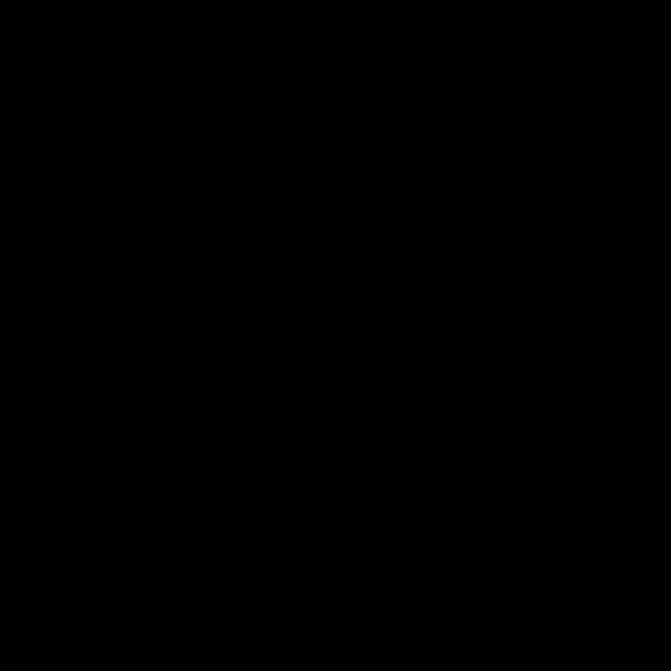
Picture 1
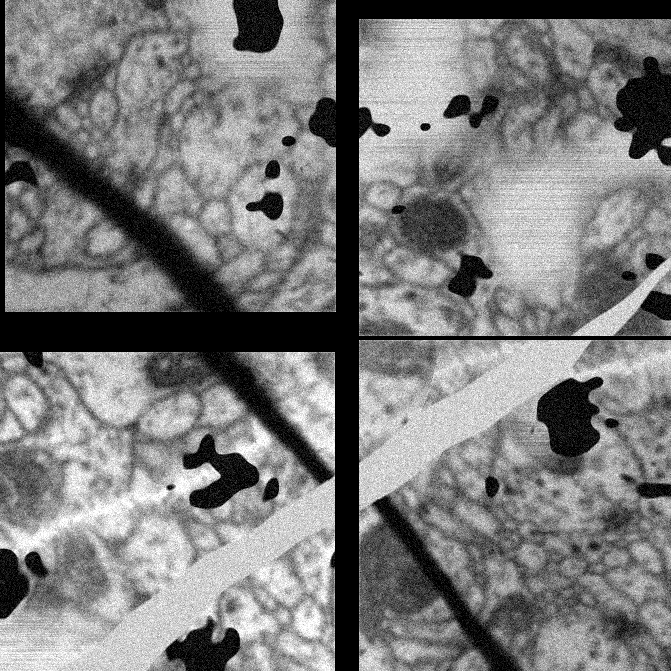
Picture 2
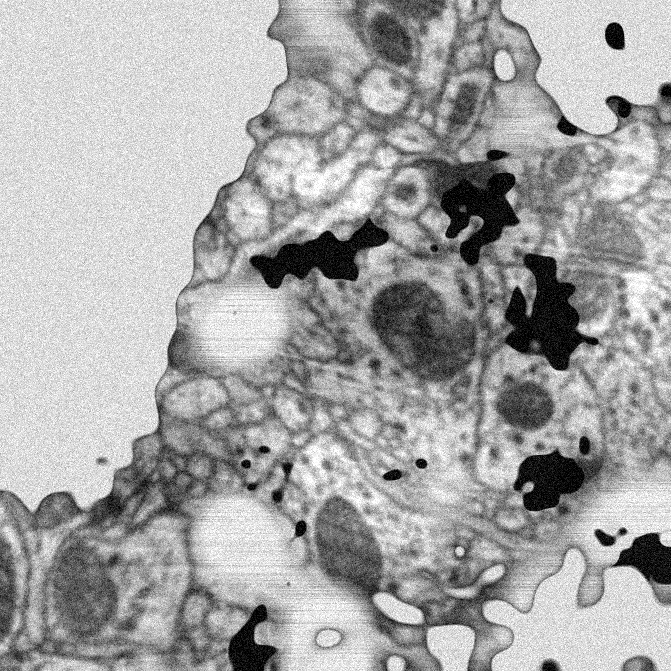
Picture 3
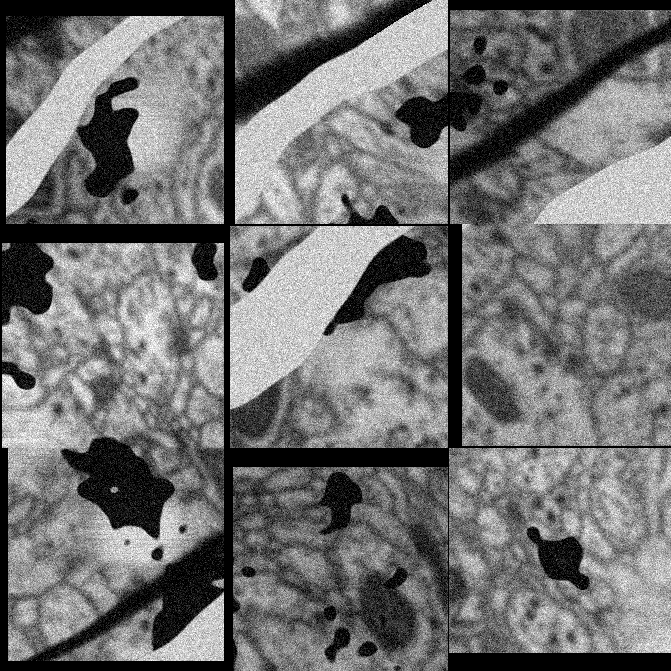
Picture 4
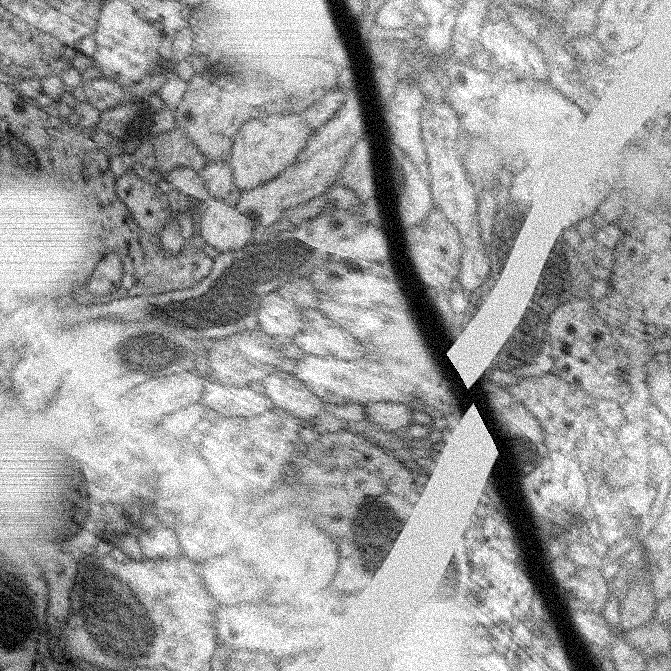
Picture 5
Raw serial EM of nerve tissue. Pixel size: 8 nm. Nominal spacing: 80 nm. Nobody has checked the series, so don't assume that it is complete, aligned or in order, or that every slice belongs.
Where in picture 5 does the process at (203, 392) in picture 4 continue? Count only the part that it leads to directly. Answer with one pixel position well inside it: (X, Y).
(174, 149)

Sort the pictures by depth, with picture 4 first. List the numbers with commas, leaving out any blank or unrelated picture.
4, 2, 3, 5

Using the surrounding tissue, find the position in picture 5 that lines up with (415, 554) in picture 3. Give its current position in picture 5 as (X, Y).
(492, 562)

